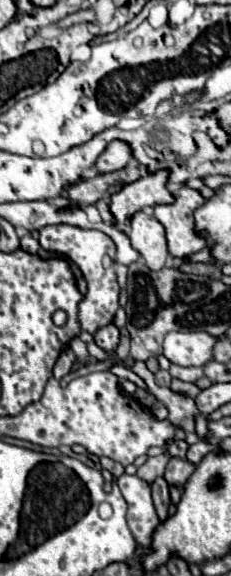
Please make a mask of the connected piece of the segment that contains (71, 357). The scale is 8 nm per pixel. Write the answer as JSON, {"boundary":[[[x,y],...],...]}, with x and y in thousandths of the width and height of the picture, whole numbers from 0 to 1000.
{"boundary":[[[294,602],[273,609],[264,615],[264,620],[247,625],[247,630],[238,632],[238,637],[229,639],[229,653],[234,656],[260,660],[281,651],[290,651],[329,625],[329,620],[320,613],[307,609],[307,606]]]}

